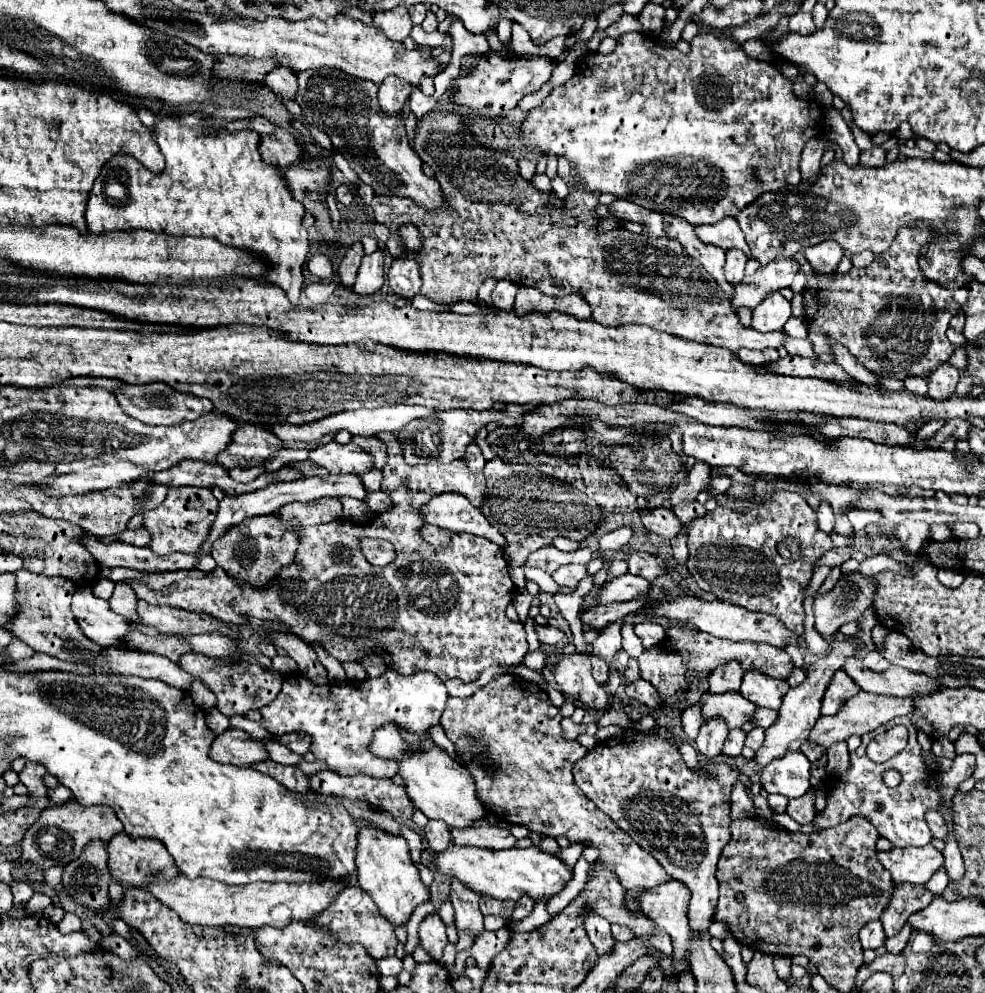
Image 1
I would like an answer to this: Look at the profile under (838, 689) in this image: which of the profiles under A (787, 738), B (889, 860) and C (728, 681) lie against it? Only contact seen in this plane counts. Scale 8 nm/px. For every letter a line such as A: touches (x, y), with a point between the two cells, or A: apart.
A: touches (826, 688)
B: apart
C: apart

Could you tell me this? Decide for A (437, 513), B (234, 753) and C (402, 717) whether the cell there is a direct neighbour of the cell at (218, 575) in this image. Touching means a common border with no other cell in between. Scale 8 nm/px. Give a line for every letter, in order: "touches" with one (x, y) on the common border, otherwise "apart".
A: touches (443, 493)
B: apart
C: touches (421, 670)

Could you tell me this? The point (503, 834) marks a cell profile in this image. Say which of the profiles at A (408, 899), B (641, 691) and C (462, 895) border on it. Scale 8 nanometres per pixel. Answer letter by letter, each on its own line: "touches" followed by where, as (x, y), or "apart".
A: apart
B: apart
C: apart

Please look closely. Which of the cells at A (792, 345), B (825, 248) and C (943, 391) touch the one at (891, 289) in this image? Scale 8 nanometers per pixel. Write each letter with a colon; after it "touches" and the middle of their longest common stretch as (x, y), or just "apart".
A: touches (813, 348)
B: touches (813, 269)
C: touches (936, 368)

